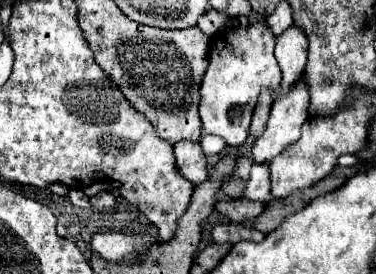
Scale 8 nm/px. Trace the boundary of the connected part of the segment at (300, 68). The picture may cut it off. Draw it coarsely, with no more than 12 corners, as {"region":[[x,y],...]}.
{"region":[[294,27],[276,39],[282,81],[272,93],[286,95],[306,65],[306,35]]}

